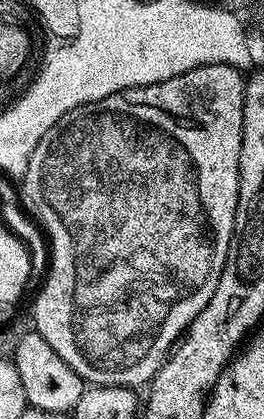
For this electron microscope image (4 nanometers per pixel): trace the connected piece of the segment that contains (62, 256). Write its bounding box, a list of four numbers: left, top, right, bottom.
[18,64,246,387]

